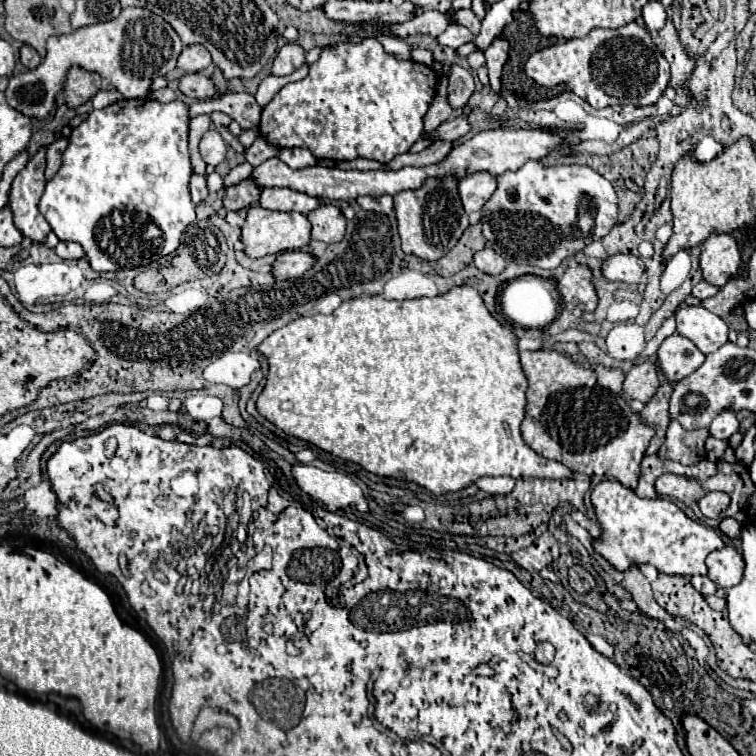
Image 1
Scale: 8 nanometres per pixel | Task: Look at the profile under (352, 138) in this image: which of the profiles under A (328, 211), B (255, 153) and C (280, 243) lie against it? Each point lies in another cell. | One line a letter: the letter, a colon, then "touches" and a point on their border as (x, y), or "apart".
A: apart
B: touches (269, 142)
C: apart

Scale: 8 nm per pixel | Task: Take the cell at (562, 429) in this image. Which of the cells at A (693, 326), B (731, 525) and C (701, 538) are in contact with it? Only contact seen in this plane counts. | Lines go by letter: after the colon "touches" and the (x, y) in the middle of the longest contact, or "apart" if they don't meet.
A: apart
B: apart
C: touches (619, 482)

